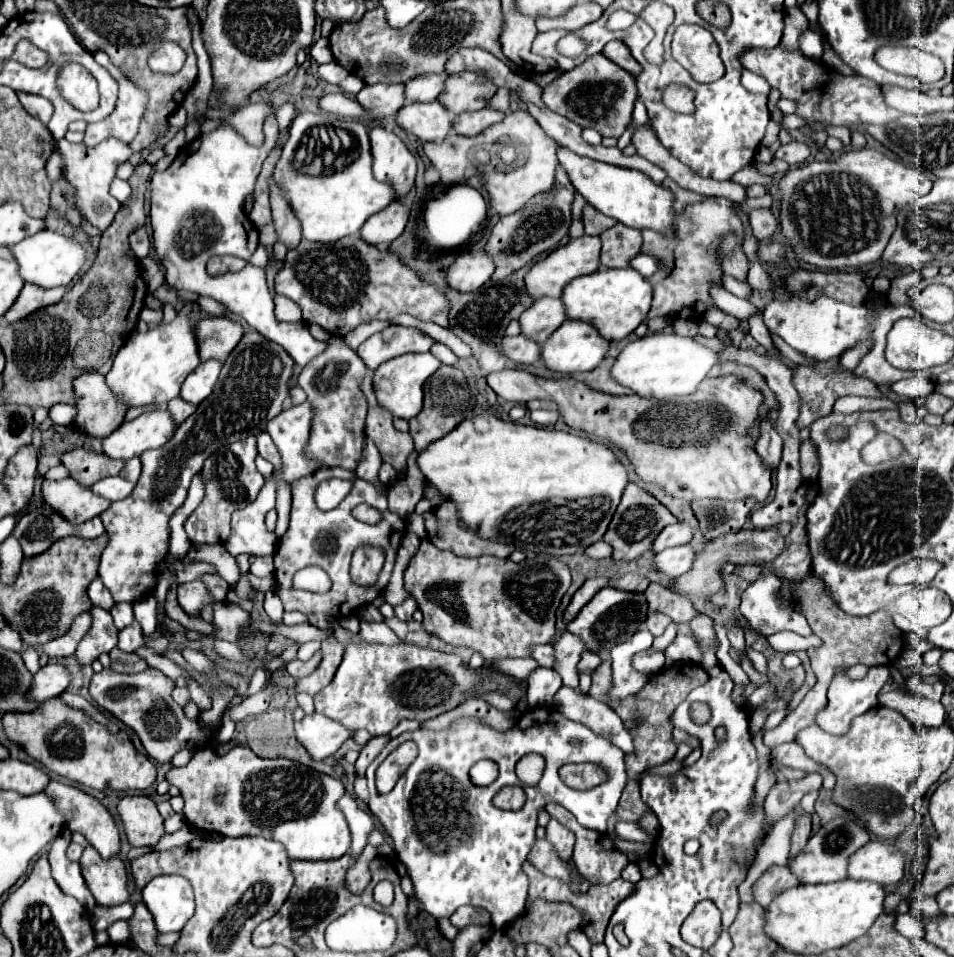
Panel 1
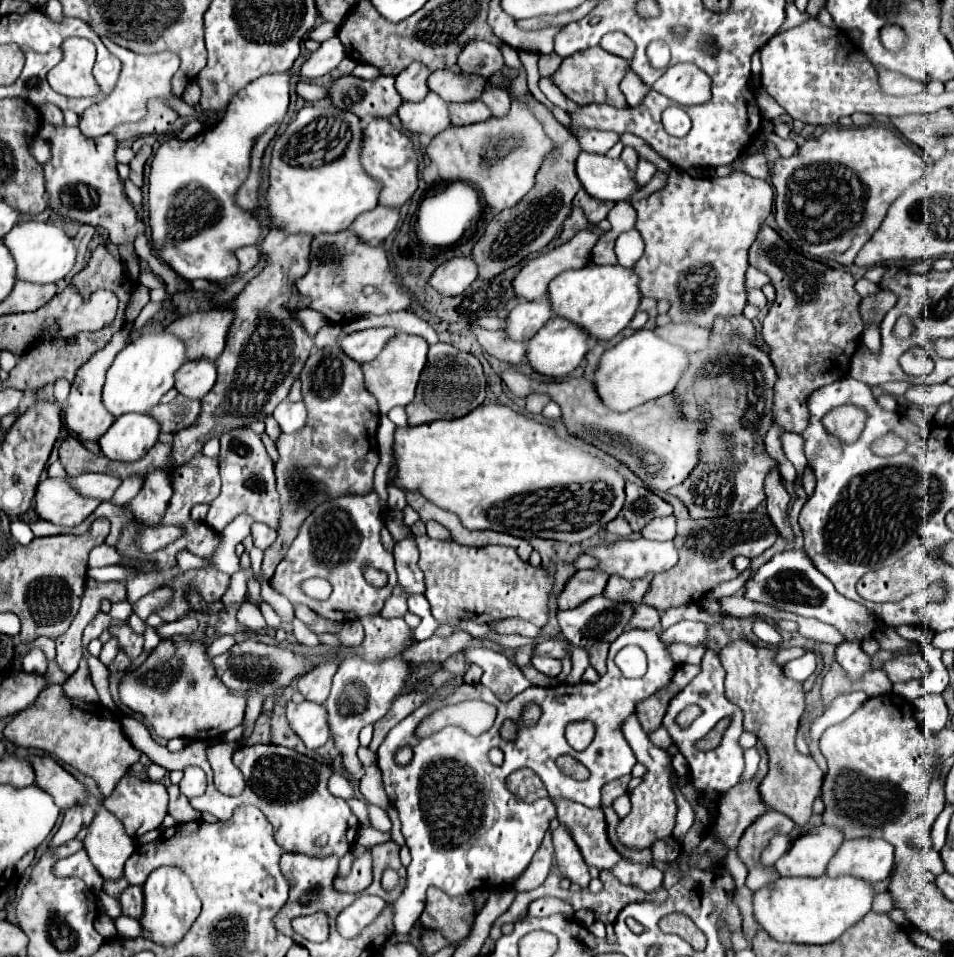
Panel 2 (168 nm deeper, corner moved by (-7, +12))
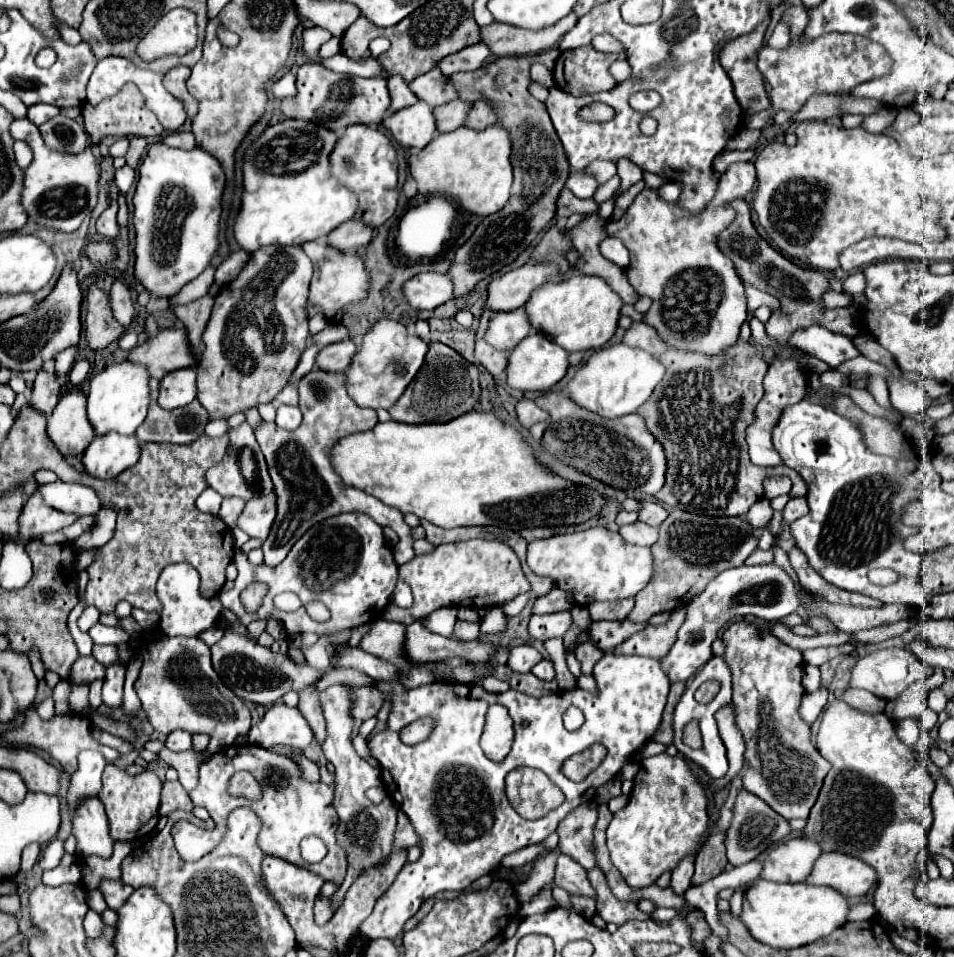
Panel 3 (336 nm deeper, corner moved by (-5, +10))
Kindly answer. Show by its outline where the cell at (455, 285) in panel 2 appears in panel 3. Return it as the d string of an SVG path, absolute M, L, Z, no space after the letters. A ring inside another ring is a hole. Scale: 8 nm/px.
M419 273L405 281L403 295L413 309L429 311L453 299L453 283L441 273Z

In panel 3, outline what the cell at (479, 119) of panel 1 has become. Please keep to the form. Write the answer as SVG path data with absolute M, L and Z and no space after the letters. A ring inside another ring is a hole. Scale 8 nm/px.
M453 99L453 101L445 103L445 105L435 107L433 115L437 119L437 131L447 133L447 131L453 131L453 129L461 127L465 117L467 117L467 111L471 107L473 107L471 103L463 103L461 99Z

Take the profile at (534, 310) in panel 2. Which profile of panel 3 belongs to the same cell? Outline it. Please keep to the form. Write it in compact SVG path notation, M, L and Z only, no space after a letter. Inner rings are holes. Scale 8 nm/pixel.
M523 309L507 311L507 313L495 313L487 325L485 341L491 347L497 347L499 351L513 351L517 343L527 337L531 331L531 323Z

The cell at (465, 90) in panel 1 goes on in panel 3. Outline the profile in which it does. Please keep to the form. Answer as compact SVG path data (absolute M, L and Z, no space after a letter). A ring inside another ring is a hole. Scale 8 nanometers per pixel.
M439 69L427 71L425 75L413 79L409 83L409 87L417 95L417 99L429 103L431 107L437 107L441 103L449 103L451 99L457 99L457 89Z

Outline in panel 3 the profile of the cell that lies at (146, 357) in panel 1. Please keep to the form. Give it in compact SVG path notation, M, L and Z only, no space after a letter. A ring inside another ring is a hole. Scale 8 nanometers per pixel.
M127 359L117 361L115 365L103 369L101 373L97 373L91 383L89 383L89 393L87 393L87 417L89 423L95 431L95 435L107 435L109 431L117 431L119 435L135 435L135 429L145 421L147 415L147 405L149 405L149 373L145 369L145 365L139 363L131 363Z

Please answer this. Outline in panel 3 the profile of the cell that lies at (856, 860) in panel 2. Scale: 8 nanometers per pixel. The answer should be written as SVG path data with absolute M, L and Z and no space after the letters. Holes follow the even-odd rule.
M837 851L823 853L813 865L813 871L809 873L809 879L807 879L807 883L813 883L813 885L833 887L835 891L841 891L841 895L845 897L865 895L875 881L877 881L877 875L873 867L863 863L861 859L855 859Z

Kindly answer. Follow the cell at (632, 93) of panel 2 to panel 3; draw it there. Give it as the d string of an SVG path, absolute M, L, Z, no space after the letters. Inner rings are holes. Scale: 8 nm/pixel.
M617 59L615 63L611 63L609 73L617 79L617 83L621 83L621 81L625 81L631 75L631 67L629 67L629 63L625 59Z

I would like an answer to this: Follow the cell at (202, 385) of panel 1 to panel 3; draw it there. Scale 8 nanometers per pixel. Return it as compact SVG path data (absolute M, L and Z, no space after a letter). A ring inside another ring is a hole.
M191 367L169 371L159 383L159 407L177 409L197 397L197 373Z

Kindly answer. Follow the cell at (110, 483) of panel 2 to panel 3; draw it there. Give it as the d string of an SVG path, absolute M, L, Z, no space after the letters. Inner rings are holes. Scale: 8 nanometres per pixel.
M57 479L47 485L37 485L37 491L41 493L41 497L49 507L73 513L77 517L95 515L101 507L97 493L91 487L83 487L79 483L65 483Z

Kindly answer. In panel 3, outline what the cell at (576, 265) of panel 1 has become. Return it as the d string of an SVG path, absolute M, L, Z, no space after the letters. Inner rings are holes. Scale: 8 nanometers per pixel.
M525 263L523 267L513 269L489 283L485 309L497 313L523 307L529 295L547 281L559 281L559 271L555 265Z

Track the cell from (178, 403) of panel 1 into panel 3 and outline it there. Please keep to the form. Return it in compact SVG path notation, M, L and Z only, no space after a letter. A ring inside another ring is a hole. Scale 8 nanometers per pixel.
M197 399L193 403L165 411L155 401L149 403L147 419L137 429L137 439L145 441L165 441L165 443L191 443L203 435L205 425L209 423L209 413Z

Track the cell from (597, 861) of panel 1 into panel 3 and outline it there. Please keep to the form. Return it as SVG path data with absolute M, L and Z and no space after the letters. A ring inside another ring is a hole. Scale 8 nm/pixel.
M583 803L577 809L573 809L557 827L561 853L569 855L585 869L595 867L595 853L593 853L595 821L597 821L597 805Z

